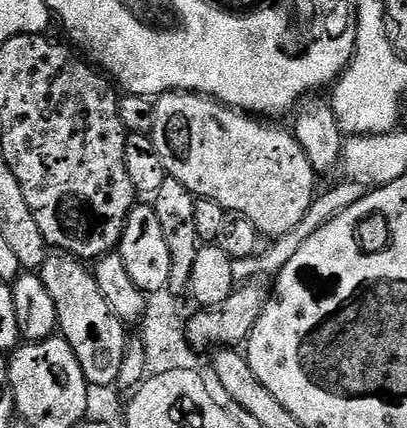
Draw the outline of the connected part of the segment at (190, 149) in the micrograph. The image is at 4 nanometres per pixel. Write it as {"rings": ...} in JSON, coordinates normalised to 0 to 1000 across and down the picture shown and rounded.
{"rings":[[[398,217],[383,229],[376,257],[381,287],[371,318],[381,353],[391,353],[391,371],[400,371],[405,402],[437,421],[479,463],[506,460],[538,474],[555,500],[580,502],[590,514],[619,521],[651,558],[705,549],[735,523],[735,512],[754,502],[754,484],[764,484],[774,458],[774,407],[764,381],[754,381],[754,362],[740,332],[713,304],[708,311],[676,294],[683,290],[668,280],[634,278],[568,255],[518,227],[494,224],[491,217]]]}

